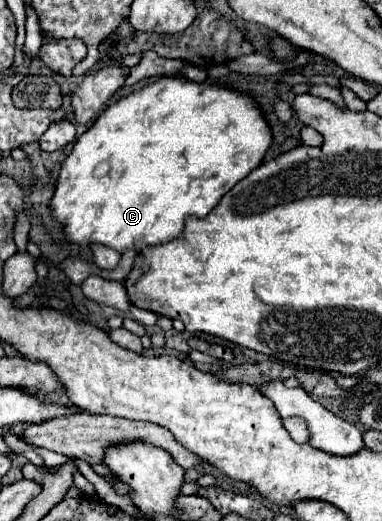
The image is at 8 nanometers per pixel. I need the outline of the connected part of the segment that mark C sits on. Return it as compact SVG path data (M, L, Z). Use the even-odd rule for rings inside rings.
M159 77L157 81L145 85L139 91L133 91L125 97L121 97L119 101L111 103L99 117L97 121L77 139L73 151L67 155L59 179L57 179L57 187L55 187L55 195L51 199L51 211L53 217L63 225L65 235L81 245L89 245L89 243L103 243L107 247L113 247L117 251L125 251L131 247L149 247L149 245L159 245L165 241L171 241L173 237L177 237L183 231L185 225L185 217L193 215L193 217L205 217L219 201L221 197L231 191L241 179L245 179L255 167L259 167L263 163L265 153L269 151L273 143L273 133L269 123L265 121L259 105L249 97L243 95L235 89L229 87L221 87L221 85L203 85L203 83L191 83L191 81L183 81L179 77Z

